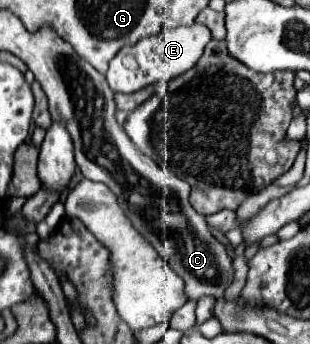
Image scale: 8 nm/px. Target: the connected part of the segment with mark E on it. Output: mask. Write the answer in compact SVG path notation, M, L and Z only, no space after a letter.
M191 24L191 26L177 26L171 30L161 30L159 34L151 38L139 40L135 46L125 46L117 52L117 56L109 62L107 70L107 82L113 92L131 94L137 92L149 84L157 82L169 82L177 76L181 76L185 70L189 70L197 60L201 58L205 46L211 40L211 32L203 24Z

